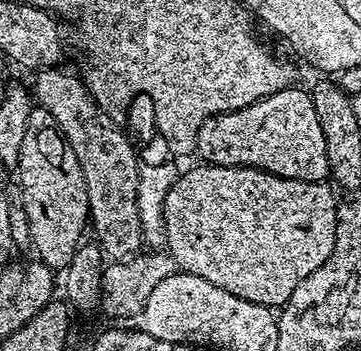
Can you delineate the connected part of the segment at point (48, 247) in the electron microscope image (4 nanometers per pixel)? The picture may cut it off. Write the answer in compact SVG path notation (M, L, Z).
M34 105L28 117L27 133L20 146L16 168L20 193L24 197L28 229L31 230L30 247L44 266L65 269L73 254L84 243L82 230L90 221L88 189L85 187L83 170L72 147L65 139L61 127L48 109Z

